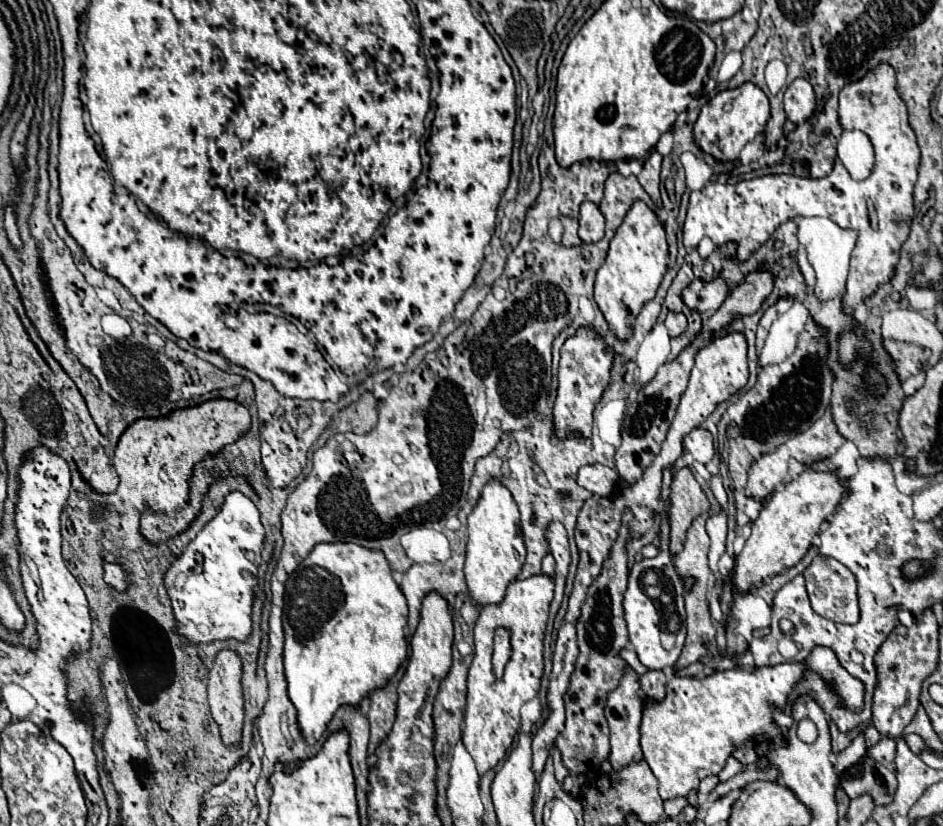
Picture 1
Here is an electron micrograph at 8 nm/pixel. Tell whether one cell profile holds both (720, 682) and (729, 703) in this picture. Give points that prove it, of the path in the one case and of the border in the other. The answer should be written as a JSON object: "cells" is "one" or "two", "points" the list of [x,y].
{"cells":"one","points":[[726,702]]}

